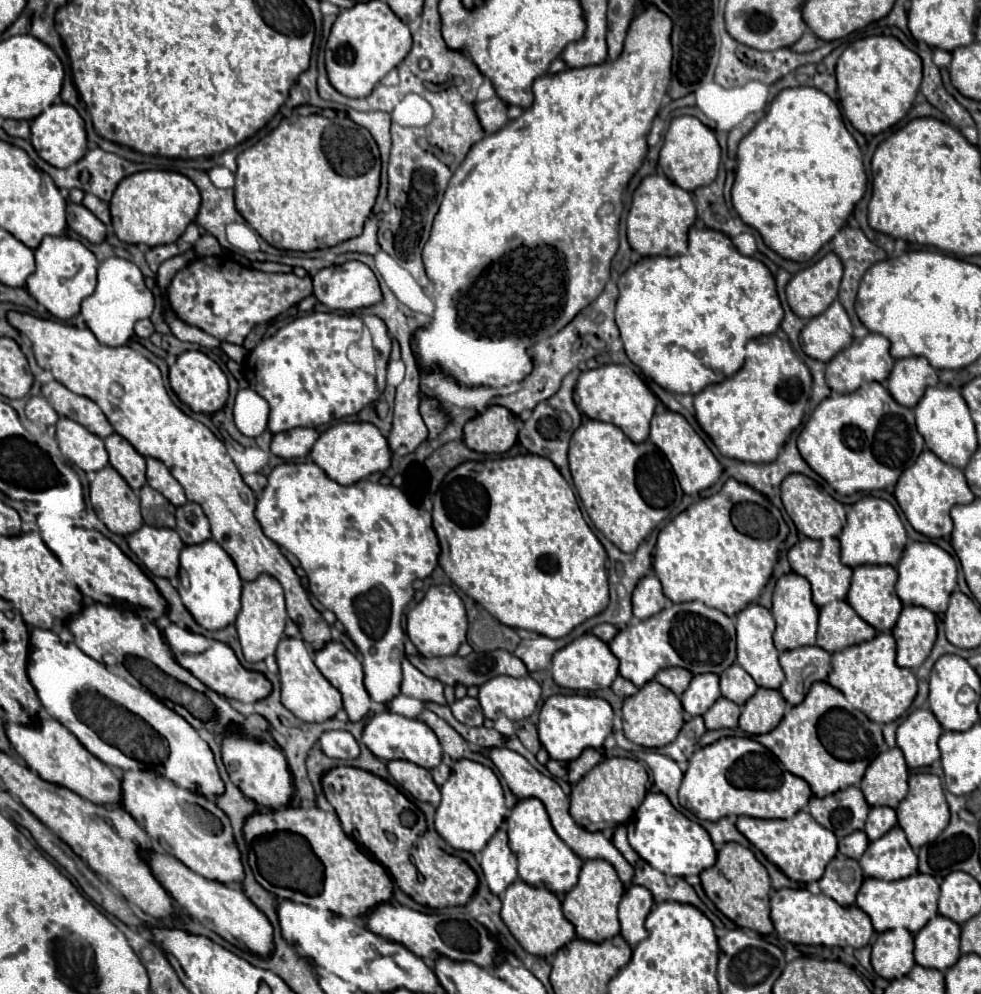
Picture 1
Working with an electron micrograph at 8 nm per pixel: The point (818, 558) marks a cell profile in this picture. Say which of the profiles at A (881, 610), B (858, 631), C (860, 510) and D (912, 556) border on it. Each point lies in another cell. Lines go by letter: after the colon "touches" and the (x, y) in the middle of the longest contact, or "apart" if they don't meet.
A: touches (850, 584)
B: touches (832, 601)
C: touches (839, 556)
D: apart

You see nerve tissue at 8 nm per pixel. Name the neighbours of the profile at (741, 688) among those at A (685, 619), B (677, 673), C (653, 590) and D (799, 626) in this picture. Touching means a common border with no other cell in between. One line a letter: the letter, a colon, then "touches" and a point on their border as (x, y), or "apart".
A: touches (726, 668)
B: apart
C: apart
D: apart

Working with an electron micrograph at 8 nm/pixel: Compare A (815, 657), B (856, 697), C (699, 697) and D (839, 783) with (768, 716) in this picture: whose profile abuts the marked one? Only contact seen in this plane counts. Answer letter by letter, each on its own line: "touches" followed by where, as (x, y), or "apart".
A: touches (782, 696)
B: apart
C: apart
D: touches (772, 729)

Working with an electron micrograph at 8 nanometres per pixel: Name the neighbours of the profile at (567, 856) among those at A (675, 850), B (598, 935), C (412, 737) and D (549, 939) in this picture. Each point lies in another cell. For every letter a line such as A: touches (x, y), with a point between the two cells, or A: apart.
A: apart
B: touches (577, 881)
C: apart
D: touches (539, 887)

